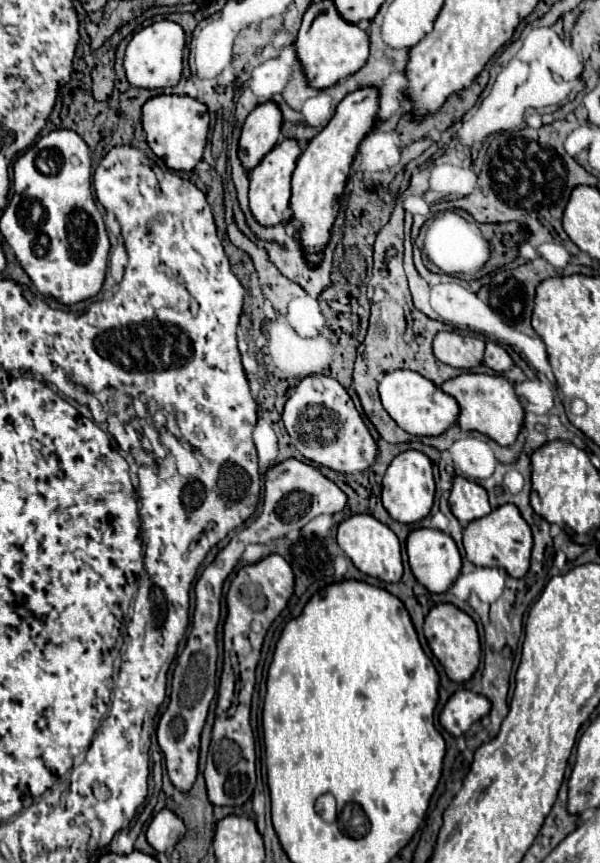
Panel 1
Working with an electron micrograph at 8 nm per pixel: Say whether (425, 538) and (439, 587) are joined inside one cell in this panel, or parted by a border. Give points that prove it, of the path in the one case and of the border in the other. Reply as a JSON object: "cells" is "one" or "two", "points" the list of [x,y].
{"cells":"one","points":[[437,556]]}

